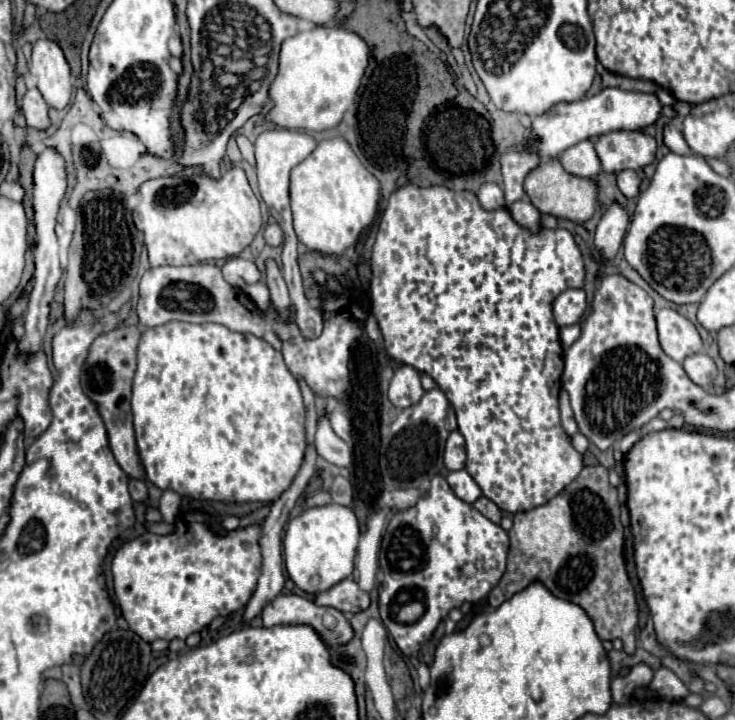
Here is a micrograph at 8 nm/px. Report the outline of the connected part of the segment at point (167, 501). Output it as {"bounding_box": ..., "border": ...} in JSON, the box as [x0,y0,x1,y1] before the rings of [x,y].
{"bounding_box":[159,490,181,522],"border":[[[165,490],[161,494],[161,500],[159,500],[159,510],[161,510],[161,516],[165,522],[173,522],[177,512],[179,512],[179,504],[181,504],[181,496],[175,494],[173,490]]]}

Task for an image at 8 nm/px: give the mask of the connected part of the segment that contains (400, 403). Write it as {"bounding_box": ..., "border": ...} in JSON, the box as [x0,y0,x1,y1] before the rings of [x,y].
{"bounding_box":[389,364,423,408],"border":[[[401,364],[395,370],[395,376],[389,384],[389,400],[397,406],[397,408],[407,408],[415,402],[419,402],[419,398],[423,396],[423,386],[419,380],[419,372],[413,366]]]}

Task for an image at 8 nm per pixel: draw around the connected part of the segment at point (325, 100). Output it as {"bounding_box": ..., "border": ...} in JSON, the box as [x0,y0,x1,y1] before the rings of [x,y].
{"bounding_box":[265,26,369,132],"border":[[[315,26],[287,38],[279,52],[279,72],[269,88],[273,108],[265,114],[265,120],[305,132],[335,128],[355,100],[367,62],[369,46],[355,32],[339,26]]]}

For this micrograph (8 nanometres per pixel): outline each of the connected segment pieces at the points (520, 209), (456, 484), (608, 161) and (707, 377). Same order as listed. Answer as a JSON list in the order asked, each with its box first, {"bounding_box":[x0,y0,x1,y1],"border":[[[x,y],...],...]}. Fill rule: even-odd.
[{"bounding_box":[509,200,541,230],"border":[[[519,200],[515,204],[509,206],[509,212],[513,214],[513,218],[521,224],[527,226],[529,230],[539,230],[541,228],[541,220],[539,220],[539,210],[529,202],[529,200]]]},{"bounding_box":[447,470,481,504],"border":[[[457,470],[457,472],[449,472],[447,482],[451,486],[451,490],[455,492],[457,498],[461,498],[463,502],[473,504],[479,496],[481,496],[481,488],[477,486],[477,482],[469,476],[467,470]]]},{"bounding_box":[595,130,657,174],"border":[[[617,130],[599,136],[595,152],[603,172],[617,174],[621,170],[639,170],[655,160],[657,142],[639,130]]]},{"bounding_box":[683,354,717,386],"border":[[[693,354],[693,356],[685,358],[683,368],[685,368],[687,376],[699,386],[711,384],[717,376],[717,366],[707,354]]]}]

